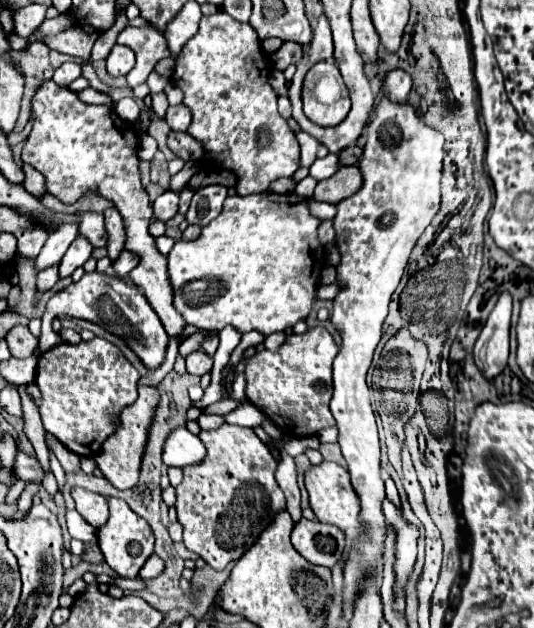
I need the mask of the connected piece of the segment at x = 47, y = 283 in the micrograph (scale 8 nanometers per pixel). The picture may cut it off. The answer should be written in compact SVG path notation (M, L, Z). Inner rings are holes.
M56 263L56 267L46 267L44 271L38 271L38 283L36 283L36 287L42 293L42 291L52 289L56 285L56 281L58 281L58 263Z

